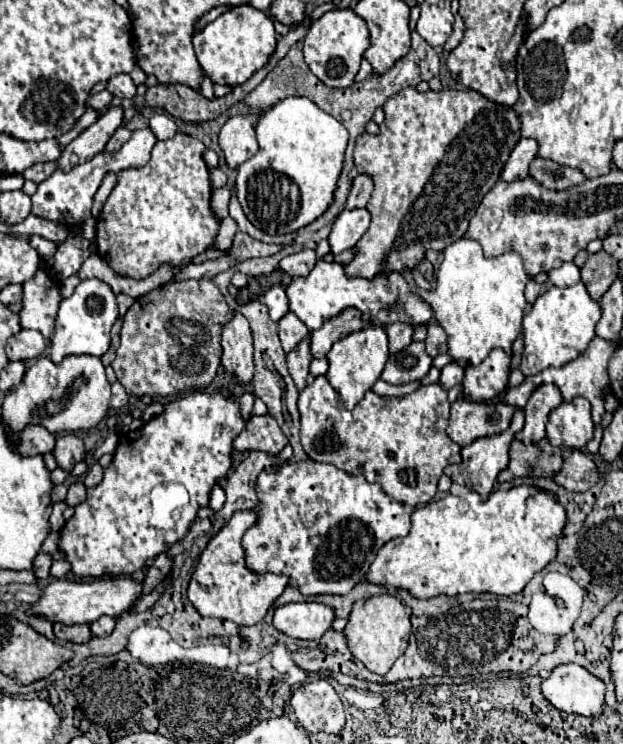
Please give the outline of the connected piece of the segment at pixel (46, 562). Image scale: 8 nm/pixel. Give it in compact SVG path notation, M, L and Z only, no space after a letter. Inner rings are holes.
M39 553L39 555L33 559L31 571L35 573L37 579L47 579L47 577L49 577L49 567L51 567L51 555Z

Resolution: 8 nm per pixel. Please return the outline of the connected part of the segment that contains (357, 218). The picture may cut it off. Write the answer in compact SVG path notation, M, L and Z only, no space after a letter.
M345 209L333 223L331 235L329 235L329 245L331 253L341 253L363 237L363 233L369 227L369 211L363 209Z

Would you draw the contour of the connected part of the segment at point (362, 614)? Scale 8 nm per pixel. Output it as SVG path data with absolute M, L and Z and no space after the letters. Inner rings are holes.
M385 593L385 595L371 597L365 603L357 601L353 605L353 611L349 615L349 621L343 633L347 637L353 657L359 659L369 671L385 675L391 669L391 665L397 661L397 657L405 653L405 647L411 635L411 621L405 605L395 595Z

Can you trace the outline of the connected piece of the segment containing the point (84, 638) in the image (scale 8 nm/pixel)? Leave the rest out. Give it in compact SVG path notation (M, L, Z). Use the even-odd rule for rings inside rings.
M61 623L53 625L53 633L59 641L69 641L69 643L87 643L91 639L91 631L89 625L73 625L73 627L65 627Z

